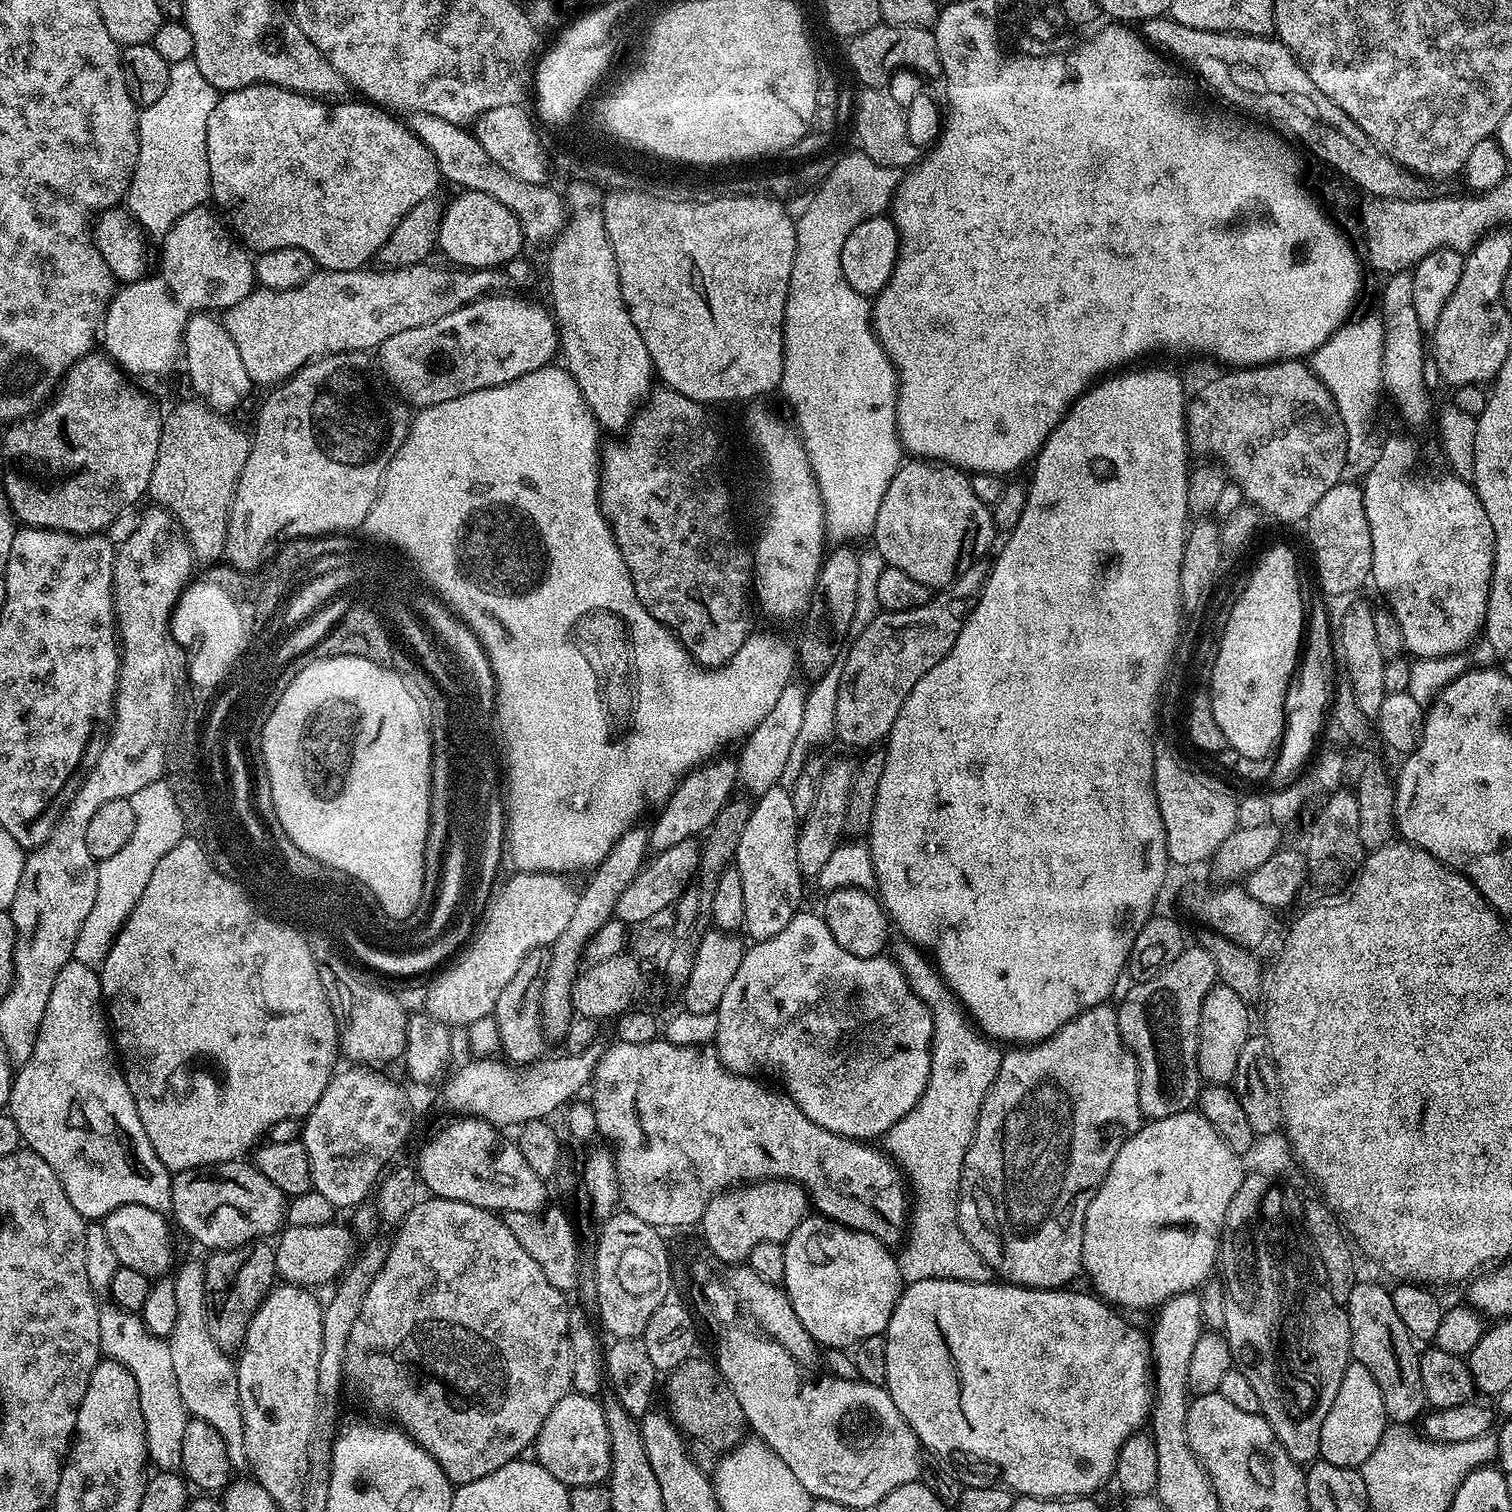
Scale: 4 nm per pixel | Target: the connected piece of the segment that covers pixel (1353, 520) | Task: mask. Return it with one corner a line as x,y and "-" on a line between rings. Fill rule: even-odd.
1341,482
1326,490
1306,521
1308,540
1316,555
1316,576
1328,596
1348,596
1364,583
1367,585
1372,575
1372,539
1370,522
1366,522
1364,490
1359,483
1348,483

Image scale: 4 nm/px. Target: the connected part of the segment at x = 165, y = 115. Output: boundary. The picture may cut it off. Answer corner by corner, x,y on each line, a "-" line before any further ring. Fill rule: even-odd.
191,59
171,65
170,82
166,82
162,98
139,113
140,149
126,207
145,237
163,241
170,226
174,226
186,210
199,208
209,199
212,183
206,126
217,99
216,88
202,78
202,70
198,70
195,60

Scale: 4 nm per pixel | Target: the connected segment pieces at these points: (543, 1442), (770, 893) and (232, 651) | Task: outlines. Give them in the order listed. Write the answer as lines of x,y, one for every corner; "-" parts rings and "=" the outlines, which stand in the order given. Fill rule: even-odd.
570,1391
566,1394
566,1398
562,1398
562,1402
558,1402
558,1406
554,1406
554,1410
550,1410
549,1417
546,1422
542,1422
542,1430
536,1436
536,1458
538,1463
547,1470
550,1474
554,1474
554,1478
558,1478
558,1482
562,1482
564,1487
571,1490
580,1486
597,1487
603,1485
607,1478
612,1473
612,1443
610,1442
610,1430
608,1429
608,1414
605,1405
600,1405
601,1401
594,1396
587,1396
578,1391
=
777,786
766,790
758,796
752,805
750,820
739,839
735,856
734,867
742,878
742,893
745,903
745,920
743,931
748,931
747,939
755,942
774,938
774,934
782,934
786,926
796,917
801,907
800,895
804,892
805,877
800,874
798,866
798,834
800,833
801,821
794,812
793,803
789,789
784,786
=
189,583
180,601
172,609
172,637
177,645
188,655
186,671
192,684
212,684
212,680
220,680
224,676
224,668
232,664
232,656
236,656
236,648
240,648
240,640
248,636
248,628
252,624
244,624
244,612
220,592
220,588
208,588
208,584

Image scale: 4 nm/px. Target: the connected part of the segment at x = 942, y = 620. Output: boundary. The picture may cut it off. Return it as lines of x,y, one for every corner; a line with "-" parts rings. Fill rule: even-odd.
977,562
970,566
947,588
937,591
932,601
918,610
905,612
881,611
869,624
855,633
846,655
844,668
839,669
838,706
835,739
848,748
872,750
891,733
894,722
910,698
910,690
922,682
922,674
934,670
954,646
962,626
988,578
989,565

